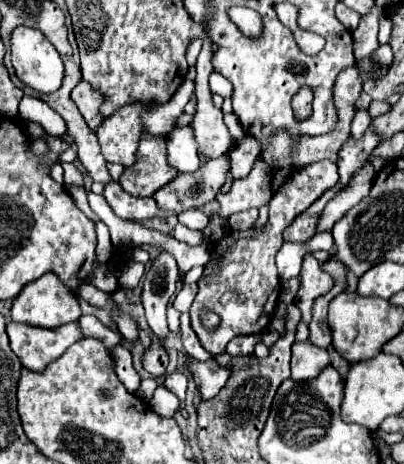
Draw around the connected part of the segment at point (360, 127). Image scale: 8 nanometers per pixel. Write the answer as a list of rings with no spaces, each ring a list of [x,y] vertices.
[[[363,109],[357,111],[355,119],[353,119],[353,125],[351,125],[351,135],[353,137],[361,137],[361,133],[365,133],[369,123],[371,123],[371,117],[367,115],[367,111],[363,111]]]

